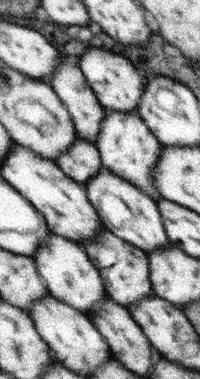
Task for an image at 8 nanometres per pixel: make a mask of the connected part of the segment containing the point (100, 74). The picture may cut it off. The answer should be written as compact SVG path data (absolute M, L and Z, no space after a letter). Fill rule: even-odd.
M93 45L87 47L79 57L79 68L94 95L107 110L118 111L118 113L137 113L147 80L132 60L126 59L118 52Z

